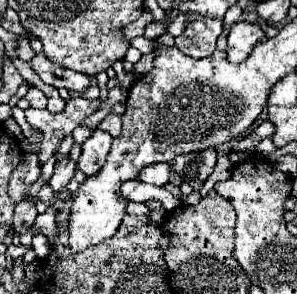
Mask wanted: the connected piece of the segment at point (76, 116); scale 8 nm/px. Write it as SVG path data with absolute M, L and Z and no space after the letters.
M82 96L78 98L70 98L64 106L62 112L52 114L50 110L38 110L38 108L28 108L26 110L26 120L38 128L44 134L40 152L38 152L38 162L40 166L44 162L48 162L52 158L52 154L56 154L60 142L72 134L72 130L76 126L80 126L80 122L90 116L92 112L96 112L96 108L100 106L100 100L86 100Z

